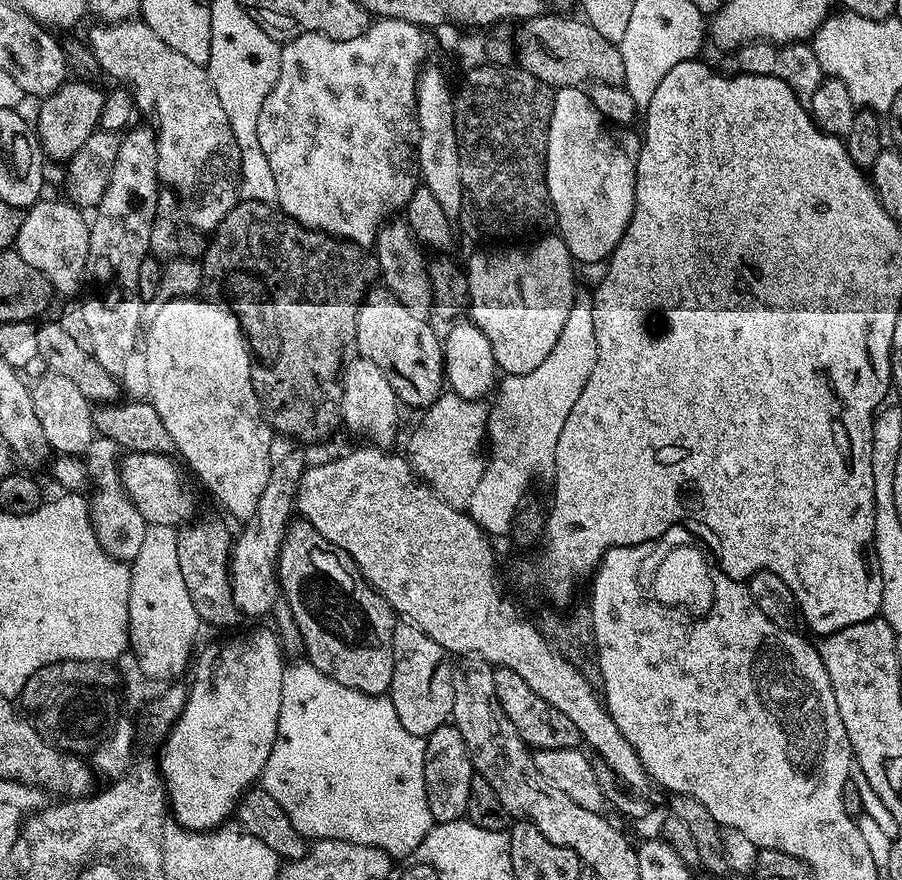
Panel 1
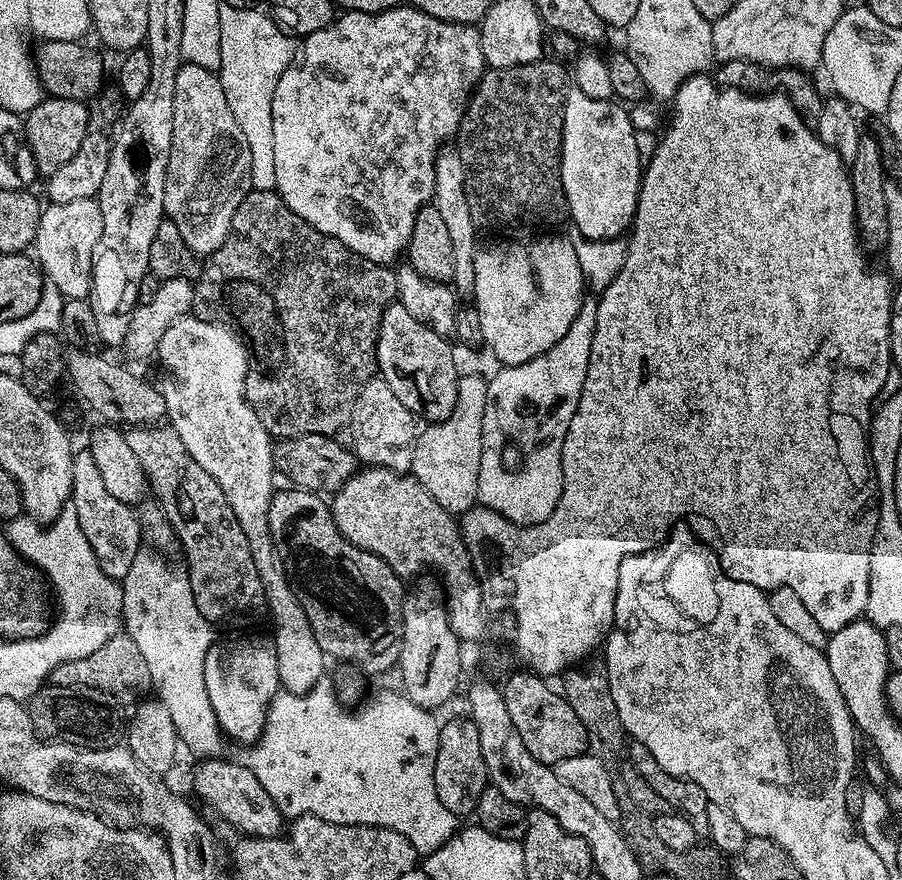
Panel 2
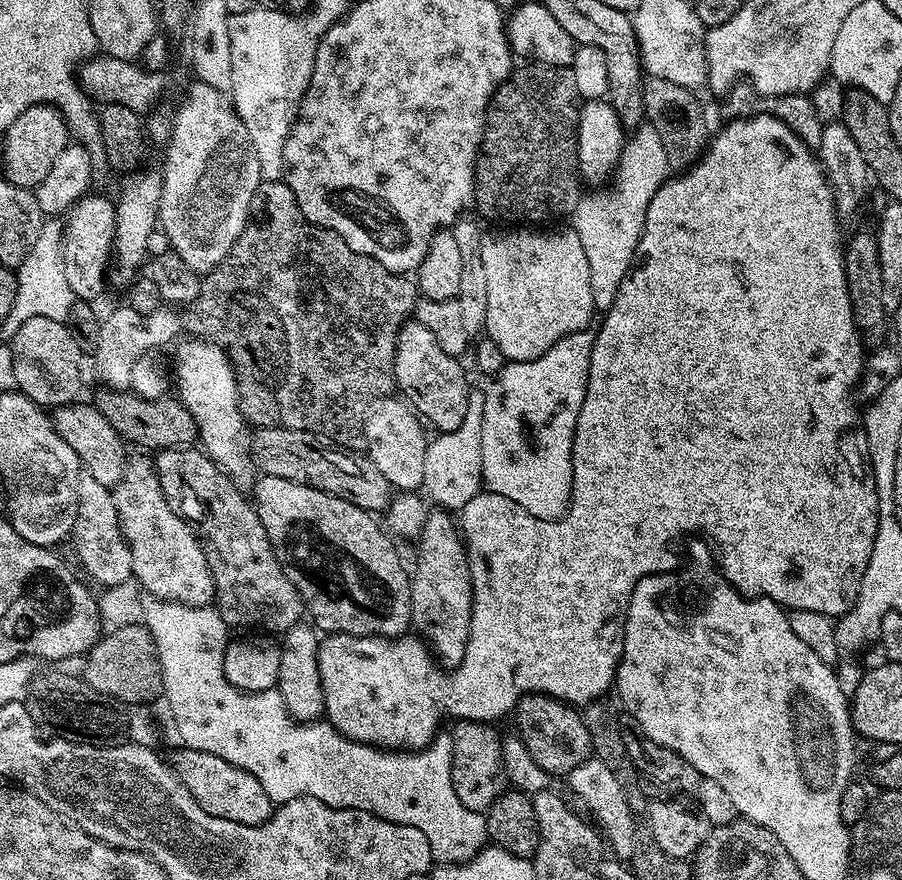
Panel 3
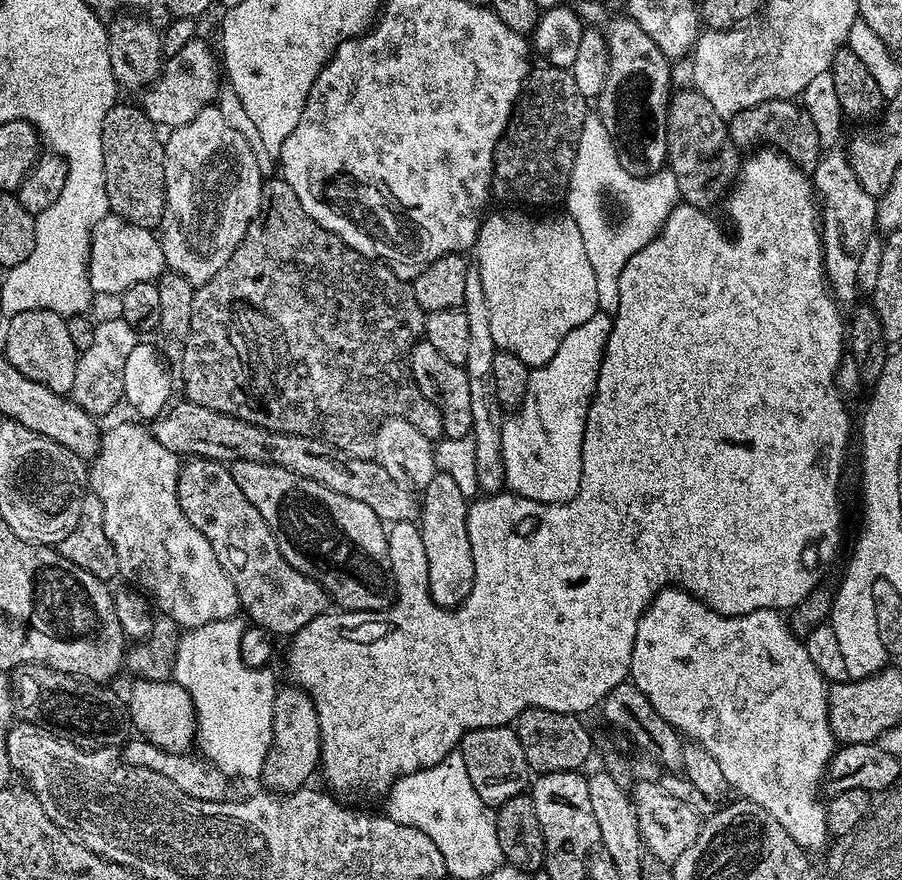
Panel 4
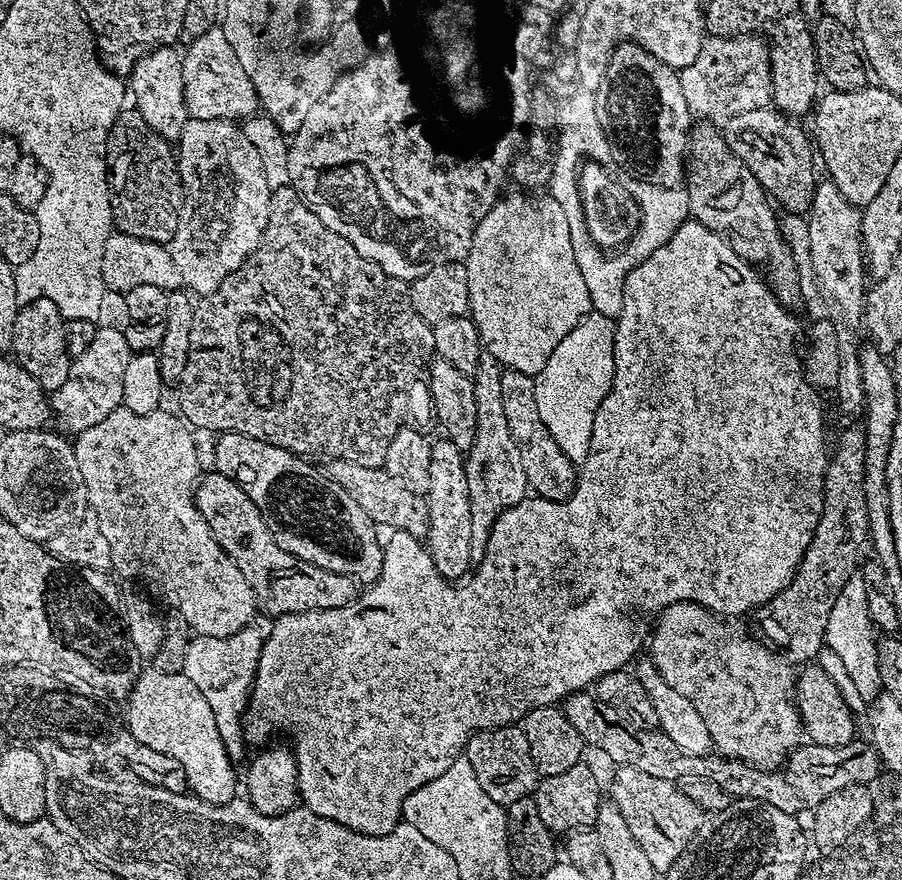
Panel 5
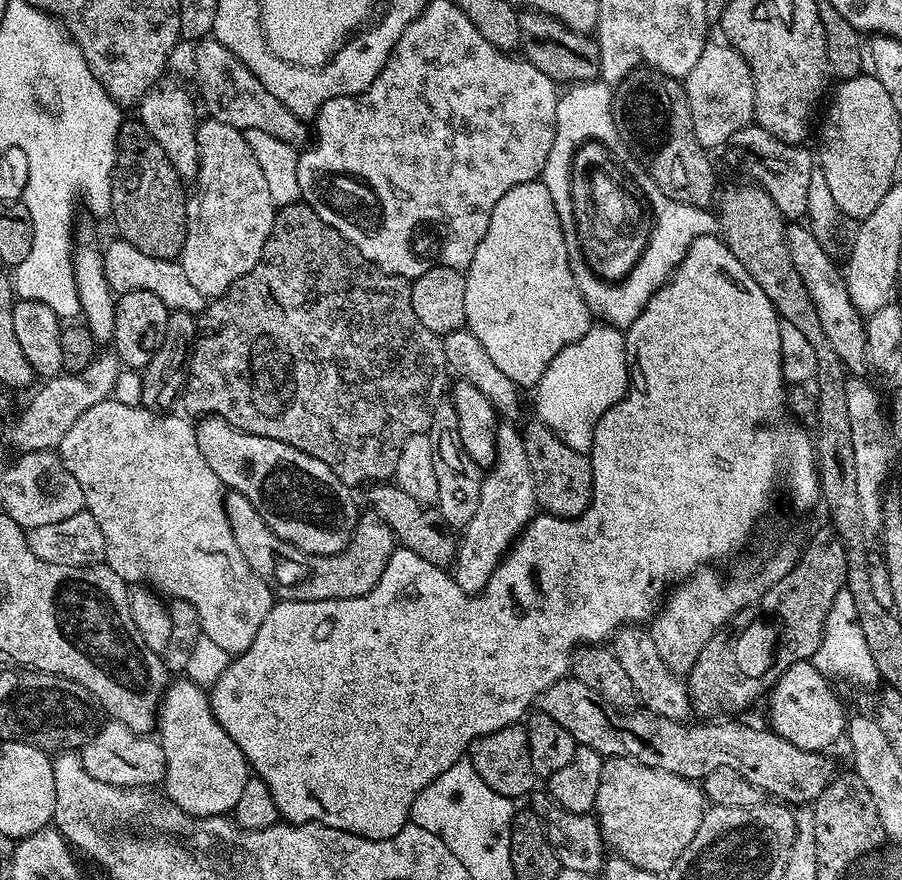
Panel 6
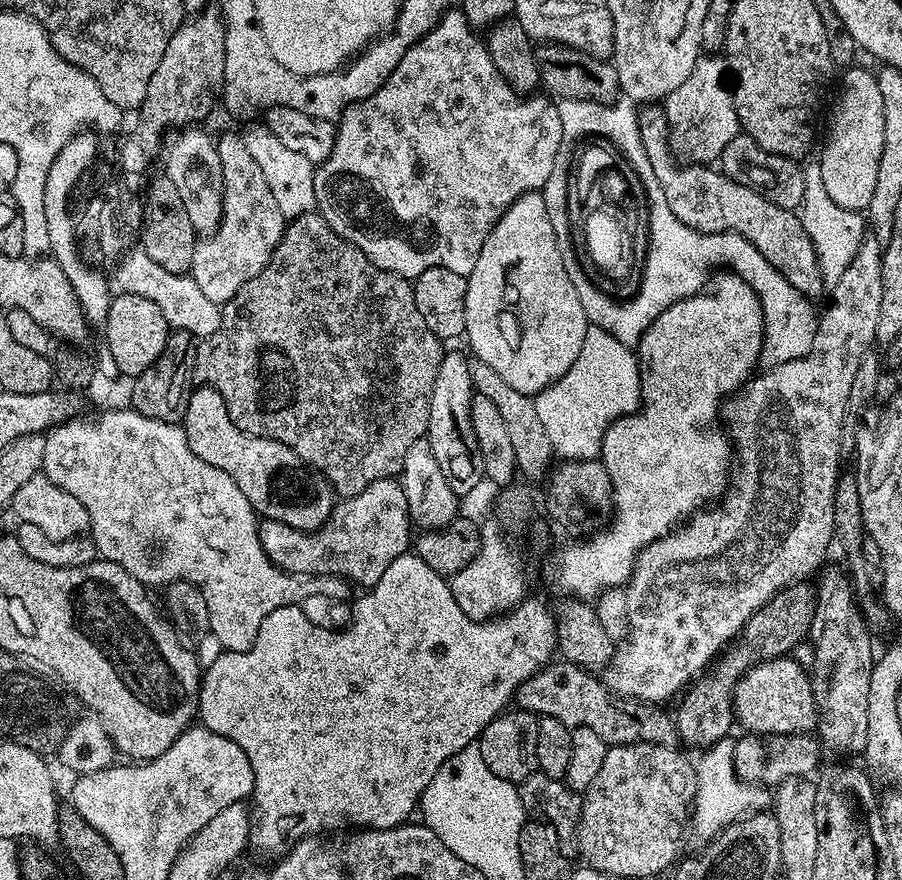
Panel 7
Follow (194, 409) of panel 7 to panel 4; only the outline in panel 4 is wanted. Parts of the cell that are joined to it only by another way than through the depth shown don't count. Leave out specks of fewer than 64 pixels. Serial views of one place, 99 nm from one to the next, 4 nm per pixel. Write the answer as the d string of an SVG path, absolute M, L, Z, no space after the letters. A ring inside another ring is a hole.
M234 460L230 467L234 482L238 482L238 490L246 494L254 510L258 510L266 526L270 526L282 558L286 558L294 570L319 582L333 605L349 612L382 612L390 607L396 595L396 581L392 579L386 524L374 514L374 510L370 510L370 506L366 506L366 502L346 498L346 494L338 494L282 466L257 460Z

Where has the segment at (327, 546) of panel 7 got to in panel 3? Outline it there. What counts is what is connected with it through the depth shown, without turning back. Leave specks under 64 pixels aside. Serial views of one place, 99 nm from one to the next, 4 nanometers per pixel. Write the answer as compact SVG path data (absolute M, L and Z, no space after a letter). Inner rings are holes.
M199 447L159 449L155 453L154 463L158 482L162 486L162 494L170 510L174 510L174 514L178 514L187 524L191 524L192 531L204 548L214 578L216 587L214 604L220 617L230 626L236 627L237 624L238 627L244 628L247 624L261 624L264 627L261 629L272 634L287 632L305 615L304 600L290 582L290 578L286 578L284 568L274 554L270 538L258 518L251 499L245 493L243 496L240 493L243 491Z

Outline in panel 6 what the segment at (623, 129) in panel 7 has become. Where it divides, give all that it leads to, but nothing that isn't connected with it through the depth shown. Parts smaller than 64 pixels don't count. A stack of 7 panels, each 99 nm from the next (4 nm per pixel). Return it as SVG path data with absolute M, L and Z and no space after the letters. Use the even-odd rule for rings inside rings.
M603 82L574 84L559 93L555 108L554 146L550 146L550 158L546 158L546 166L542 179L546 190L550 190L550 198L554 202L554 211L558 213L558 226L562 226L562 238L566 238L566 258L570 262L570 274L574 274L574 282L578 282L578 290L586 302L588 311L593 317L607 322L614 328L627 330L638 318L646 302L663 284L668 283L673 272L680 267L688 248L696 238L711 231L715 223L715 215L709 209L692 207L680 203L676 199L663 194L651 175L643 173L637 184L643 192L652 221L652 235L648 237L648 245L638 262L630 270L630 274L619 282L601 280L588 269L584 255L574 235L572 223L572 157L581 144L592 142L615 141L616 123L612 117L613 89Z

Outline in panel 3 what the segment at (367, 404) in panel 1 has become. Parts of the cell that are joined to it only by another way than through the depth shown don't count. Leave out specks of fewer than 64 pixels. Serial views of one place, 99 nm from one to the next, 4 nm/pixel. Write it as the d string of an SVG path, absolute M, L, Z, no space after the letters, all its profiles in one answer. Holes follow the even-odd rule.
M380 396L368 404L363 422L364 448L368 458L397 491L417 491L424 483L429 439L421 425L419 415L399 397Z

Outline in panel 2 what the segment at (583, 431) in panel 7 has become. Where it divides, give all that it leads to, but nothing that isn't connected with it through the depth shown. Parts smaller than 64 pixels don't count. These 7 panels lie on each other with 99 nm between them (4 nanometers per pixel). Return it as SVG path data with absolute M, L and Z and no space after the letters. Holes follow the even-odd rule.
M592 294L585 295L582 306L578 310L578 318L570 325L570 330L546 350L538 358L530 362L522 362L518 366L504 366L490 376L488 389L486 390L486 410L482 414L482 466L478 470L478 500L483 507L492 508L498 514L502 514L505 520L514 524L538 524L541 520L550 518L558 506L558 502L564 493L564 461L566 459L566 445L568 431L570 430L570 418L574 418L574 410L578 410L578 398L582 398L582 382L586 382L586 366L590 366L590 346L594 342L594 326L596 325L596 302L597 297Z

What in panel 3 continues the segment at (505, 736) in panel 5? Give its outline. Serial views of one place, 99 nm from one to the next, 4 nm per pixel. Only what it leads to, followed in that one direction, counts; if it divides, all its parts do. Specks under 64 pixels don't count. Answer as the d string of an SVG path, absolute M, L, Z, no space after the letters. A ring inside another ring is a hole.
M456 720L451 725L452 781L462 804L475 812L487 813L488 808L505 791L506 777L502 762L502 736L491 723L483 720Z

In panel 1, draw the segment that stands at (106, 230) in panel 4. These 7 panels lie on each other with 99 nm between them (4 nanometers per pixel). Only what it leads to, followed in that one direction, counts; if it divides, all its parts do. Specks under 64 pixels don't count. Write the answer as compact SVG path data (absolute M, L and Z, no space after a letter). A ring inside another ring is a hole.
M41 198L24 212L14 250L22 259L30 262L34 270L42 270L57 293L76 292L80 288L80 280L82 288L88 267L90 224L87 219L84 221L85 213L75 204L61 200Z

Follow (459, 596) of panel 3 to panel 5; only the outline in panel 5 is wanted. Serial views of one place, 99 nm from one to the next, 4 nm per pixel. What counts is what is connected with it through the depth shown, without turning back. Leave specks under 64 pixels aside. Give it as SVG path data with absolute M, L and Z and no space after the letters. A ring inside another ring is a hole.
M441 438L432 444L429 462L430 488L426 495L430 510L426 547L432 555L432 567L436 568L444 579L453 582L459 581L459 576L467 577L474 564L470 538L470 485L466 482L465 459L465 453L453 440Z

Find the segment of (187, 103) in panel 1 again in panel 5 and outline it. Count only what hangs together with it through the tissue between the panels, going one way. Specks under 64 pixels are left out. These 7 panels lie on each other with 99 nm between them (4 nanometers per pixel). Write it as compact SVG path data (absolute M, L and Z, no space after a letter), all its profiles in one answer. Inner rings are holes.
M188 118L184 124L178 147L174 152L177 170L184 186L184 199L180 205L177 232L174 234L170 251L174 266L182 274L185 285L197 297L209 296L234 270L238 270L254 254L270 214L270 198L273 190L267 185L265 171L258 151L246 138L243 127L231 120L194 120Z

